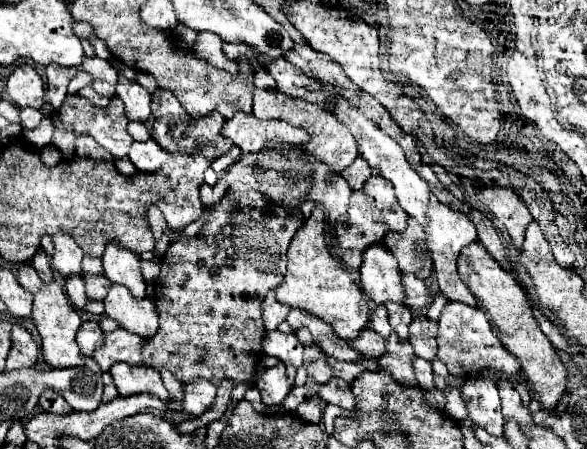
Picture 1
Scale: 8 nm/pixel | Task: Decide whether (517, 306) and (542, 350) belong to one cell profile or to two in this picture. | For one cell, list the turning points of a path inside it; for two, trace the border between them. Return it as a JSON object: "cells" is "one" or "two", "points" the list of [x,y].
{"cells":"one","points":[[527,313]]}

